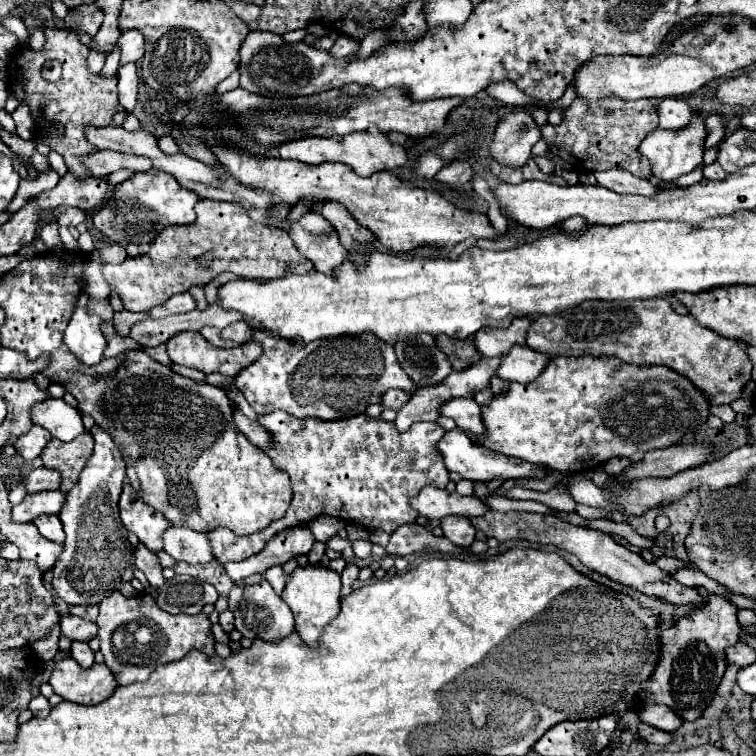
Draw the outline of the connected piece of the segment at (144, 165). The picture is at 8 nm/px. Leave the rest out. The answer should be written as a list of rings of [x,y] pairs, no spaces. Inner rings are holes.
[[[110,149],[94,151],[94,153],[86,155],[82,159],[82,165],[92,177],[104,177],[104,175],[118,171],[118,169],[128,169],[128,171],[148,171],[148,169],[152,169],[152,161],[148,161],[148,157],[128,155],[128,153],[110,151]]]

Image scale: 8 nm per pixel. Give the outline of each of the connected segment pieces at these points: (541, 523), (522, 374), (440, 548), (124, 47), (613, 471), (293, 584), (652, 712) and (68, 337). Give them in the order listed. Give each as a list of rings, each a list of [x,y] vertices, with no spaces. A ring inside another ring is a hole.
[[[488,511],[488,515],[482,515],[480,519],[472,519],[472,525],[486,533],[488,537],[498,539],[500,543],[510,541],[510,539],[524,539],[530,543],[542,543],[542,545],[554,545],[558,549],[564,549],[580,559],[586,567],[598,571],[600,575],[606,575],[608,579],[622,583],[626,587],[632,587],[634,591],[640,591],[648,597],[662,599],[672,605],[694,605],[700,607],[704,603],[704,597],[698,593],[694,587],[680,585],[672,575],[662,571],[654,563],[646,563],[638,553],[628,551],[626,547],[618,545],[610,535],[598,529],[588,529],[588,527],[576,527],[568,521],[562,521],[558,517],[548,517],[548,515],[538,515],[538,513],[526,513],[526,511],[508,511],[508,513],[498,513],[498,511]]]
[[[516,345],[504,355],[496,375],[506,381],[530,383],[544,371],[548,361],[550,357],[546,353],[536,353],[526,345]]]
[[[418,523],[398,527],[390,535],[390,543],[388,543],[386,551],[390,555],[404,557],[404,555],[420,553],[420,551],[430,549],[430,547],[435,552],[454,553],[454,555],[465,554],[460,547],[450,543],[446,537],[436,537],[436,535],[432,535],[428,529],[424,529]]]
[[[136,29],[124,31],[122,37],[118,39],[118,49],[120,49],[120,65],[136,63],[144,55],[144,35]]]
[[[616,457],[607,461],[603,465],[603,469],[609,475],[617,475],[631,464],[631,461],[626,457]]]
[[[306,565],[296,567],[296,571],[286,581],[286,587],[282,591],[282,599],[288,603],[288,607],[294,613],[296,619],[296,631],[300,637],[316,647],[320,633],[324,627],[338,615],[340,611],[340,575],[324,565]]]
[[[650,705],[650,707],[642,709],[640,719],[642,719],[642,723],[668,731],[668,733],[674,733],[682,725],[682,719],[666,705]]]
[[[76,307],[64,331],[64,343],[84,365],[96,365],[102,361],[106,339],[100,331],[100,321],[98,315],[88,315],[84,307]]]

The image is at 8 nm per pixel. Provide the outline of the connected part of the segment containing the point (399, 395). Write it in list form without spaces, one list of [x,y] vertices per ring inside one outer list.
[[[390,391],[390,393],[384,393],[384,399],[382,399],[382,405],[386,407],[386,409],[400,409],[400,407],[404,407],[404,403],[410,399],[410,395],[412,393],[408,393],[408,391]]]

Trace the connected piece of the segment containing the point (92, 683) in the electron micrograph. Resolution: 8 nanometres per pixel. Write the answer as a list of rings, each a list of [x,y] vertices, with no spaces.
[[[72,657],[56,663],[50,685],[56,695],[80,705],[98,705],[118,687],[114,673],[104,663],[94,663],[92,667],[82,669]]]

